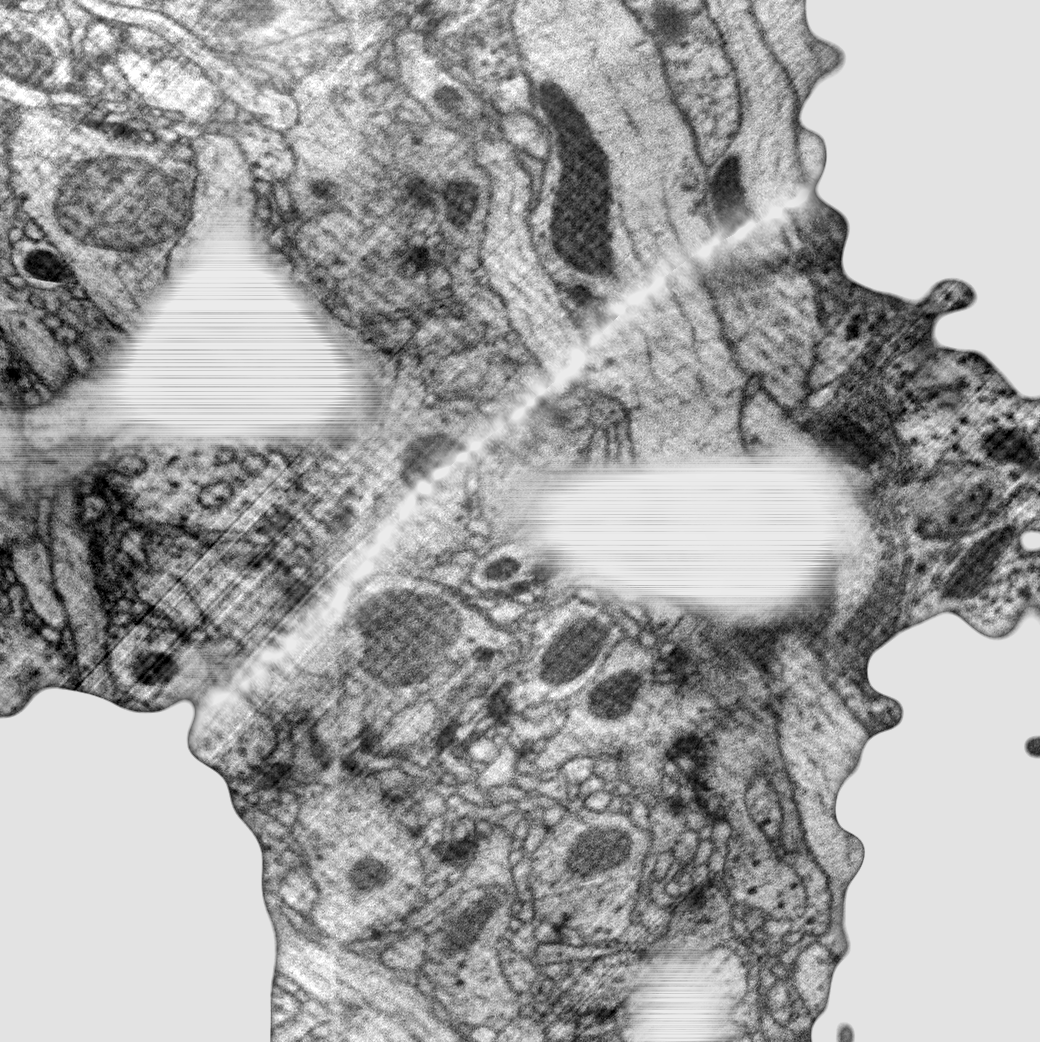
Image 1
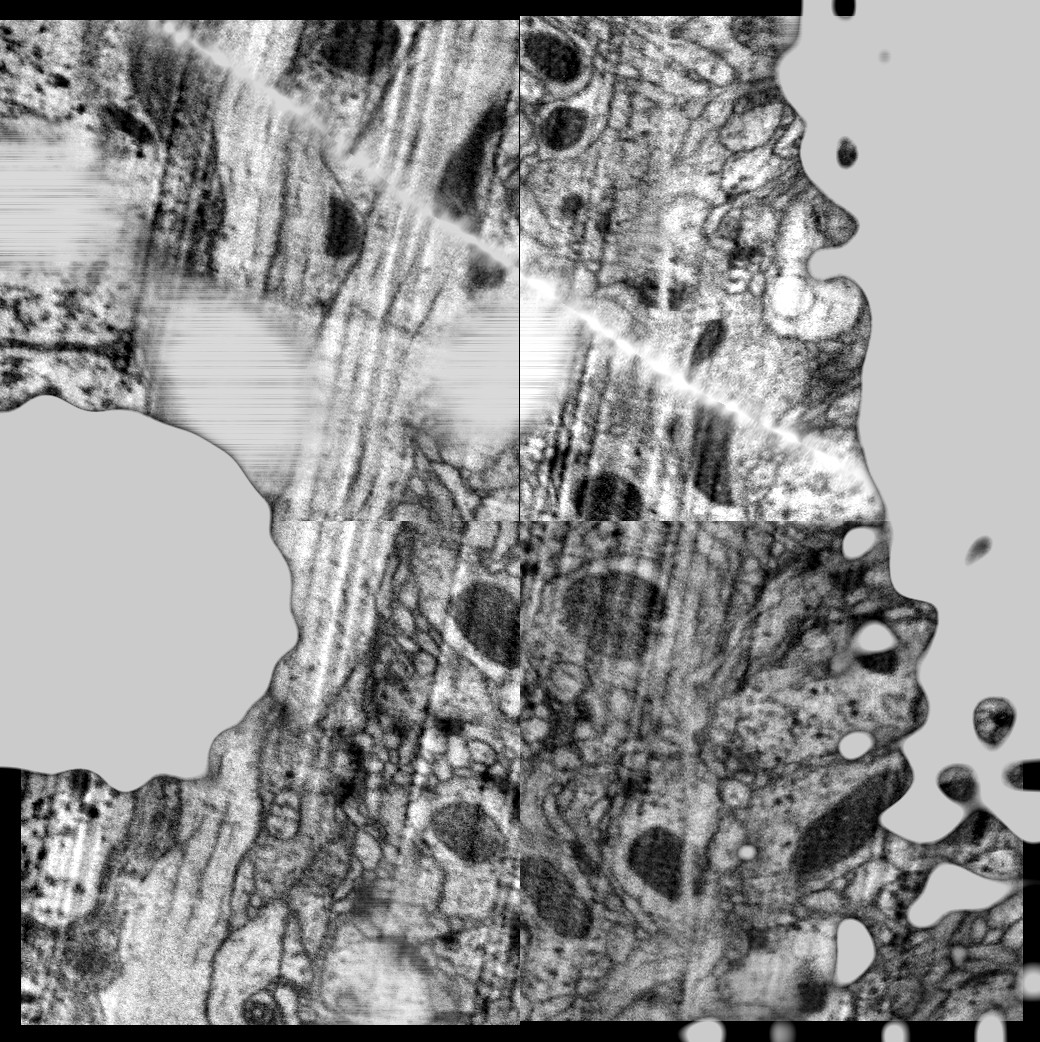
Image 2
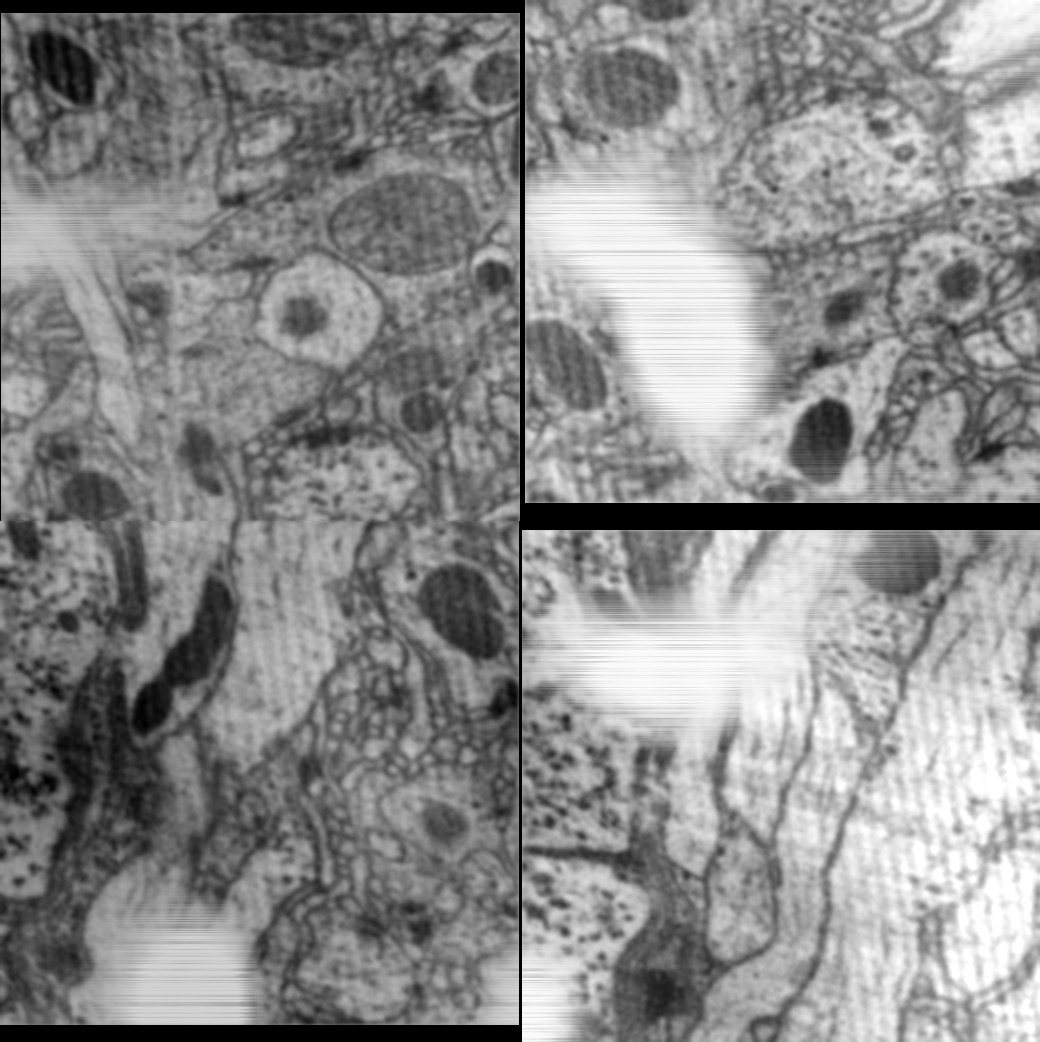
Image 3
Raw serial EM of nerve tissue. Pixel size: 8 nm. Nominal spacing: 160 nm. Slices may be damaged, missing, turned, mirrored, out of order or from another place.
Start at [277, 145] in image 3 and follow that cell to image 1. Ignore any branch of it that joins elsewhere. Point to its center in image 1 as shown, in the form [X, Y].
[275, 110]

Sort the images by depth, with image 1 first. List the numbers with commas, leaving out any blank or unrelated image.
1, 2, 3

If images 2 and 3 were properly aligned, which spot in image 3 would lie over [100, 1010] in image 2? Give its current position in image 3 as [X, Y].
[67, 1002]

